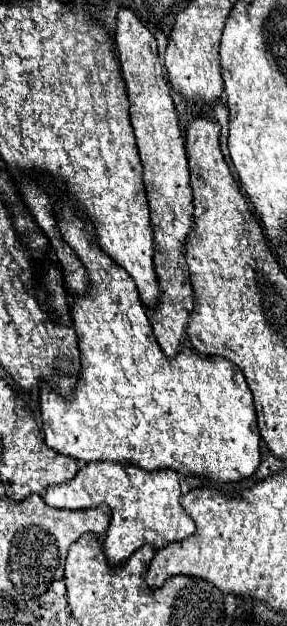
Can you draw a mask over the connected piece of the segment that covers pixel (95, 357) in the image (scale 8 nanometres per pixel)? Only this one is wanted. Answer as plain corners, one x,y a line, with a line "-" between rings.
65,198
65,202
59,202
57,204
57,216
59,216
59,228
61,228
61,234
65,238
65,242
77,252
77,256
81,258
83,266
87,268
89,272
89,278
91,278
91,290
89,290
89,296
85,298
75,298
75,302
71,304
71,318
73,318
73,326
77,330
77,338
79,338
79,350
81,350
81,378
77,382
77,388
75,388
75,396
67,402
63,398
59,398
49,386
41,386
41,418
43,418
43,434
45,434
45,444
55,450
55,452
61,452
69,458
75,458
79,462
125,462
125,464
131,464
131,466
137,466
141,470
147,470
147,472
155,472
155,470
175,470
175,472
181,472
181,470
187,470
189,474
195,474
195,476
215,476
215,474
239,474
239,478
249,478
257,472
259,464
261,464
261,450
259,450
259,442
261,442
261,436
259,436
259,428
257,428
257,412
255,412
255,404
253,404
253,396
251,396
251,390
241,374
241,370
231,364
229,360
225,358
203,358
199,356
189,344
183,348
183,352
177,356
177,358
167,358
163,354
163,350
159,348
157,340
153,338
153,328
149,326
149,318
145,314
145,308
141,304
141,298
139,298
139,292
135,288
135,282
133,278
125,272
125,268
121,268
117,262
113,262
101,248
99,244
95,242
93,238
93,226
89,224
87,216
85,214
77,214
77,210
73,210
73,202
71,198

